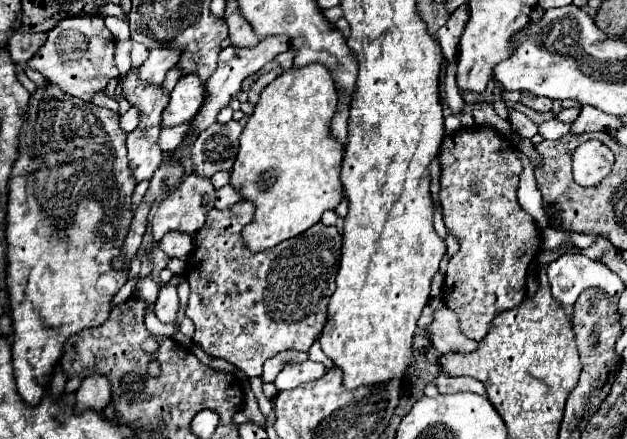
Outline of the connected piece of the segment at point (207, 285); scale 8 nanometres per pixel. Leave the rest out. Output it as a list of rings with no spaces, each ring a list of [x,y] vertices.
[[[240,201],[230,209],[212,209],[208,213],[202,233],[194,235],[194,253],[186,261],[186,277],[190,281],[190,299],[186,305],[186,317],[196,325],[194,343],[198,343],[204,353],[220,357],[248,377],[260,377],[266,359],[278,355],[280,351],[296,349],[308,351],[318,339],[328,317],[328,301],[336,289],[336,273],[340,265],[340,245],[342,237],[336,227],[326,227],[316,223],[306,233],[292,237],[276,247],[264,251],[250,251],[242,241],[244,219],[254,217],[254,205],[250,201]]]

